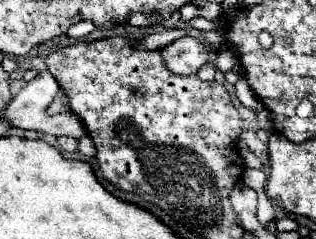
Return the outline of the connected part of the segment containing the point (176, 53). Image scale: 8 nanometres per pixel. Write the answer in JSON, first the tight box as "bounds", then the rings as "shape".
{"bounds":[162,38,210,76],"shape":[[[180,38],[172,44],[168,44],[166,48],[162,48],[162,56],[164,62],[168,64],[170,72],[180,74],[180,76],[190,76],[196,74],[200,70],[200,66],[206,64],[210,48],[196,40],[196,38]]]}

